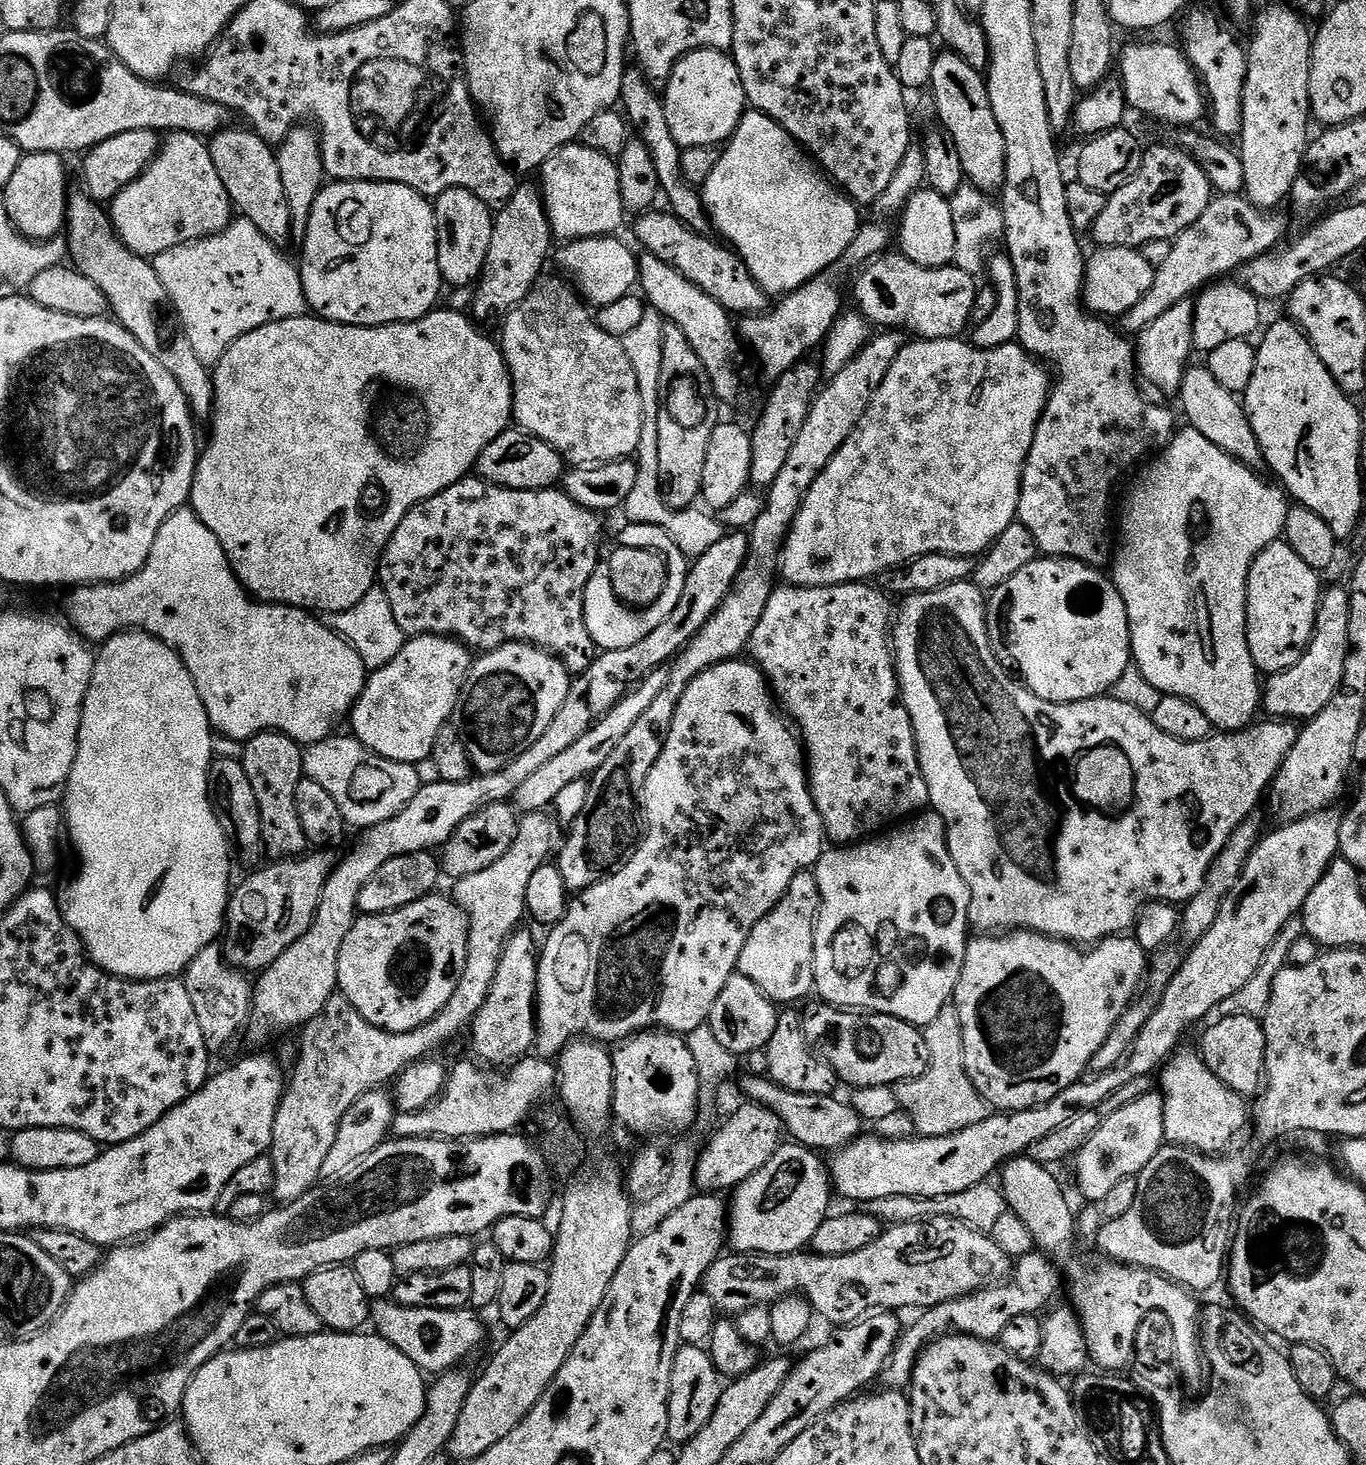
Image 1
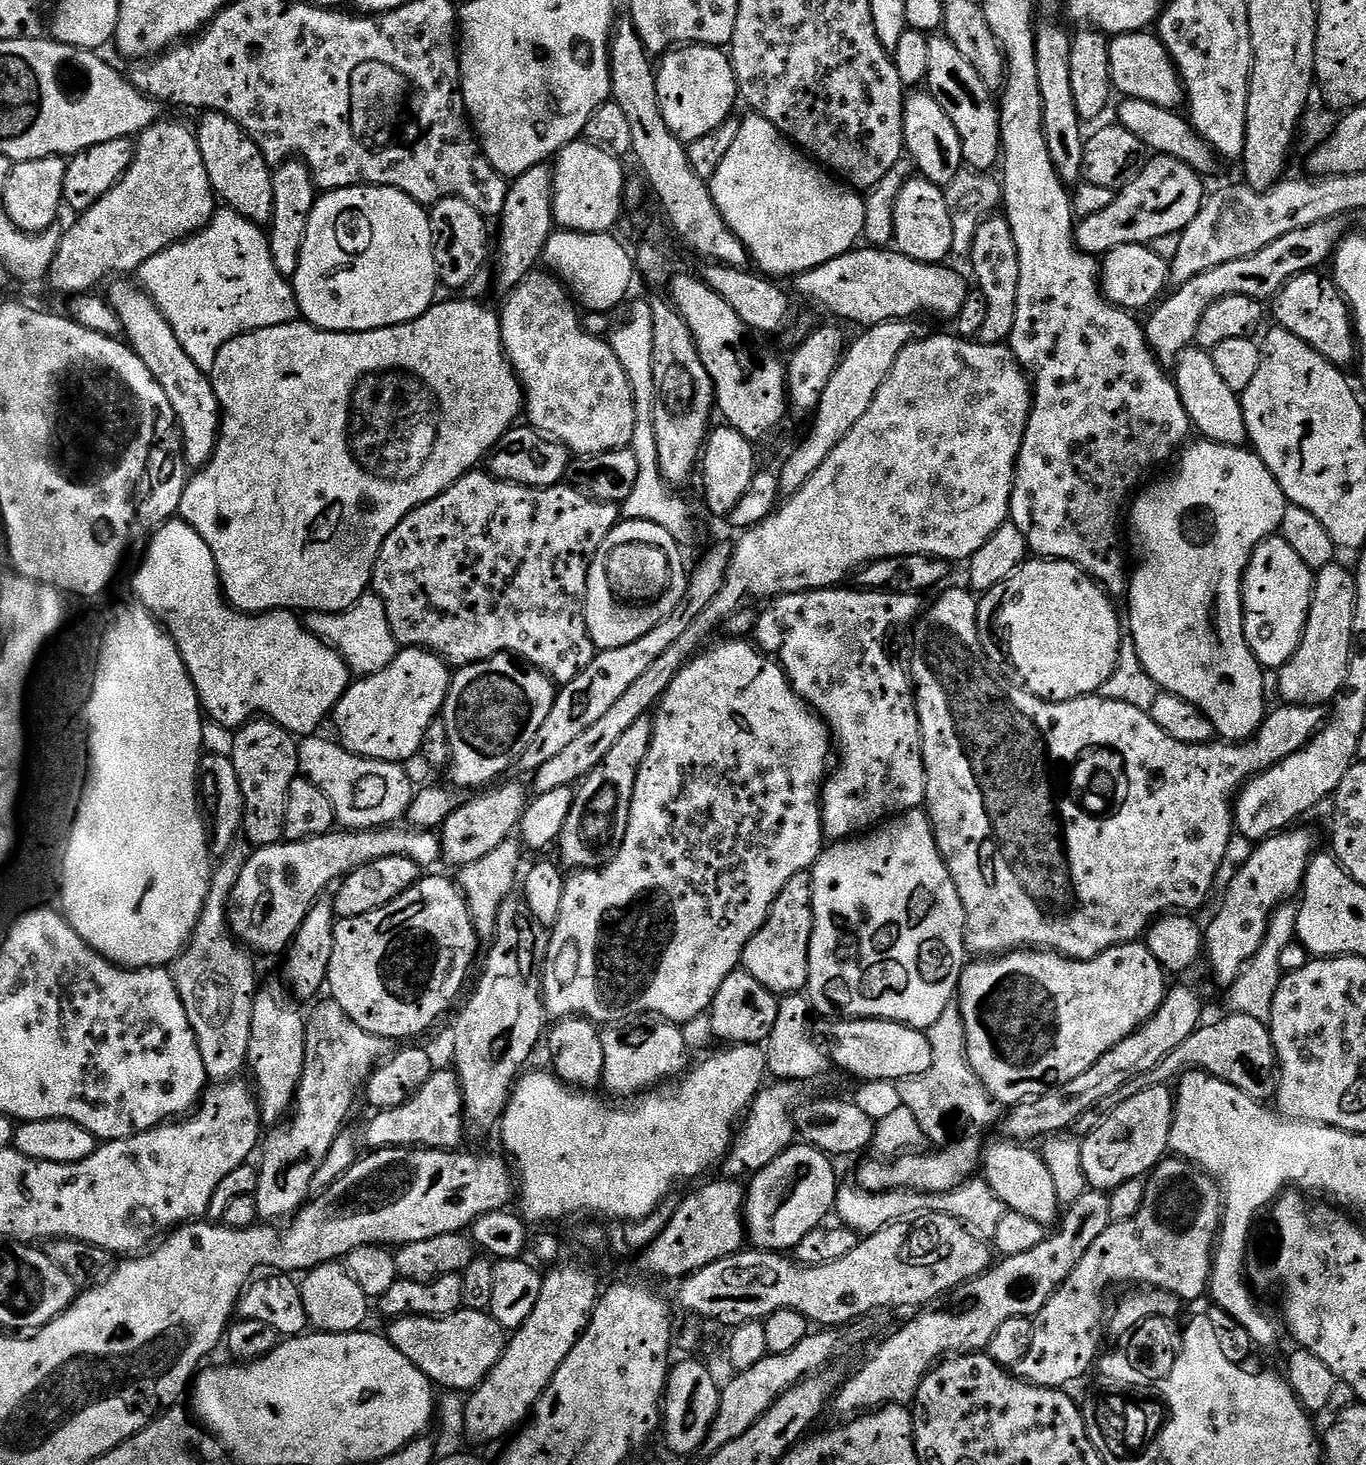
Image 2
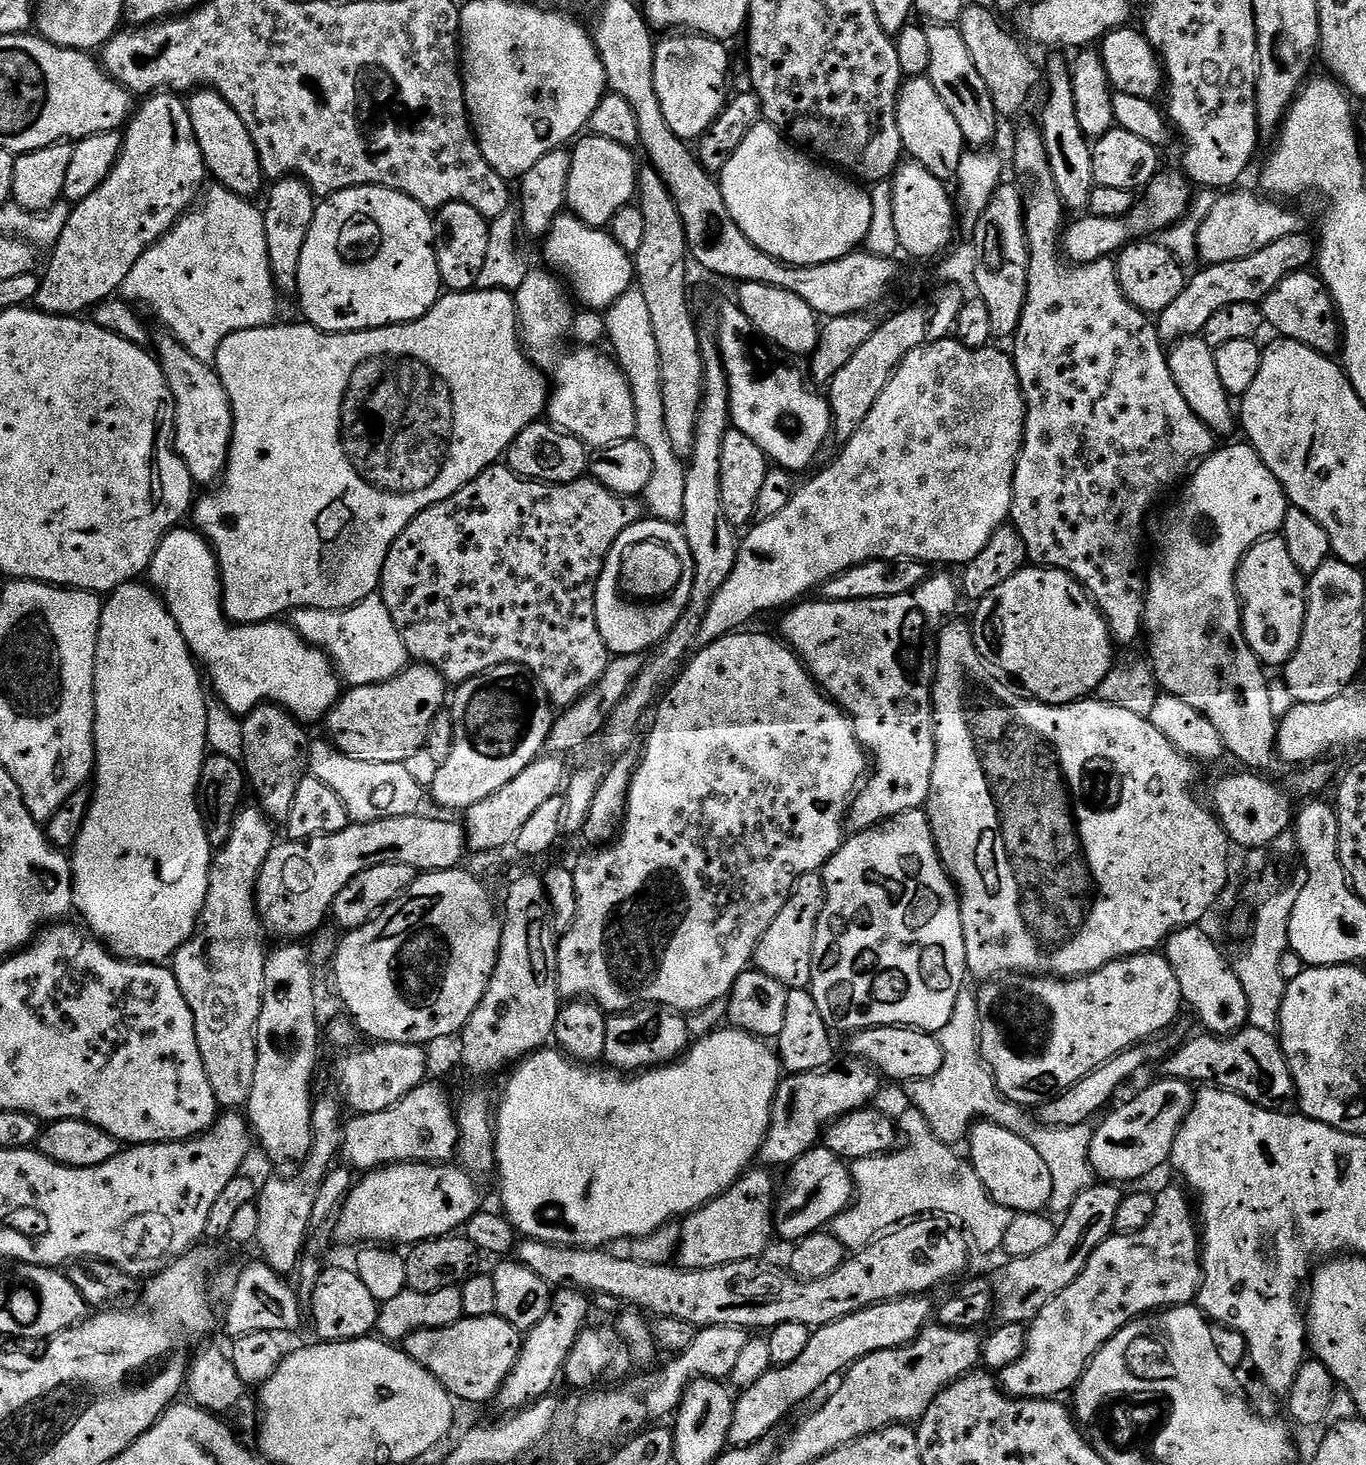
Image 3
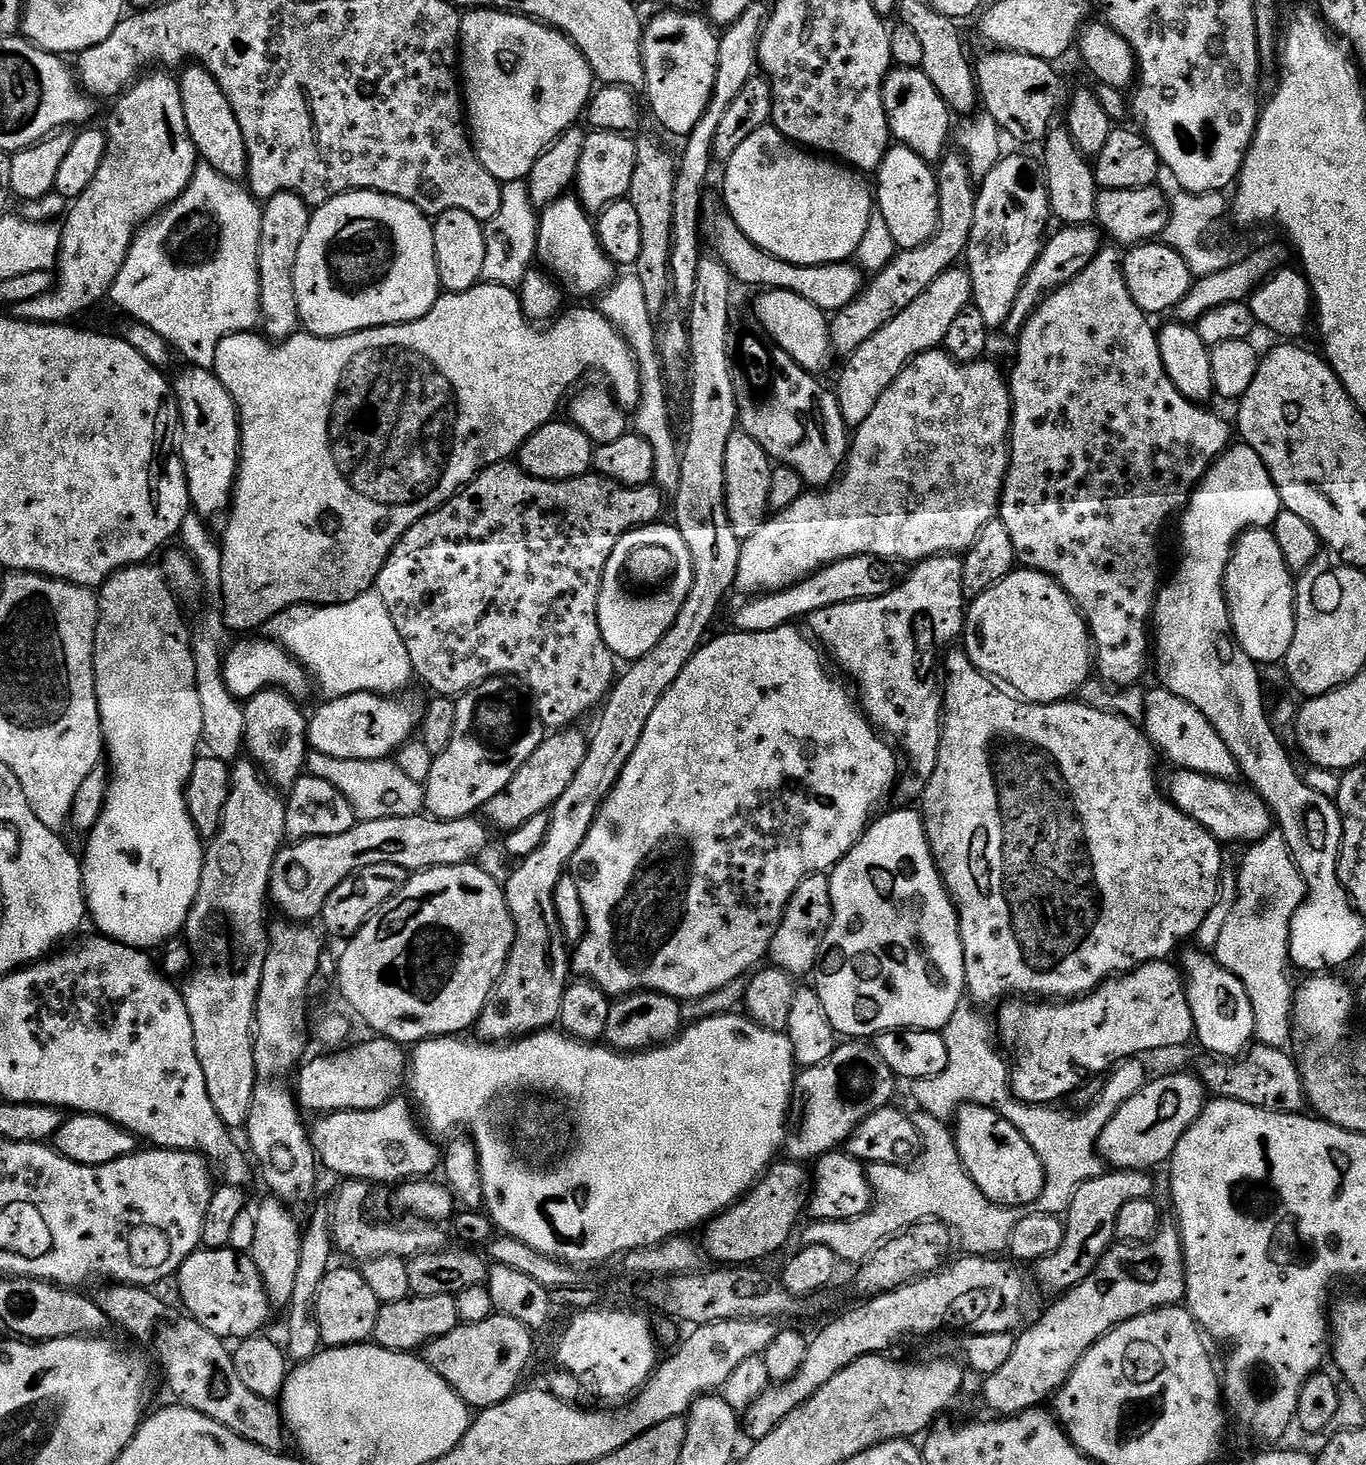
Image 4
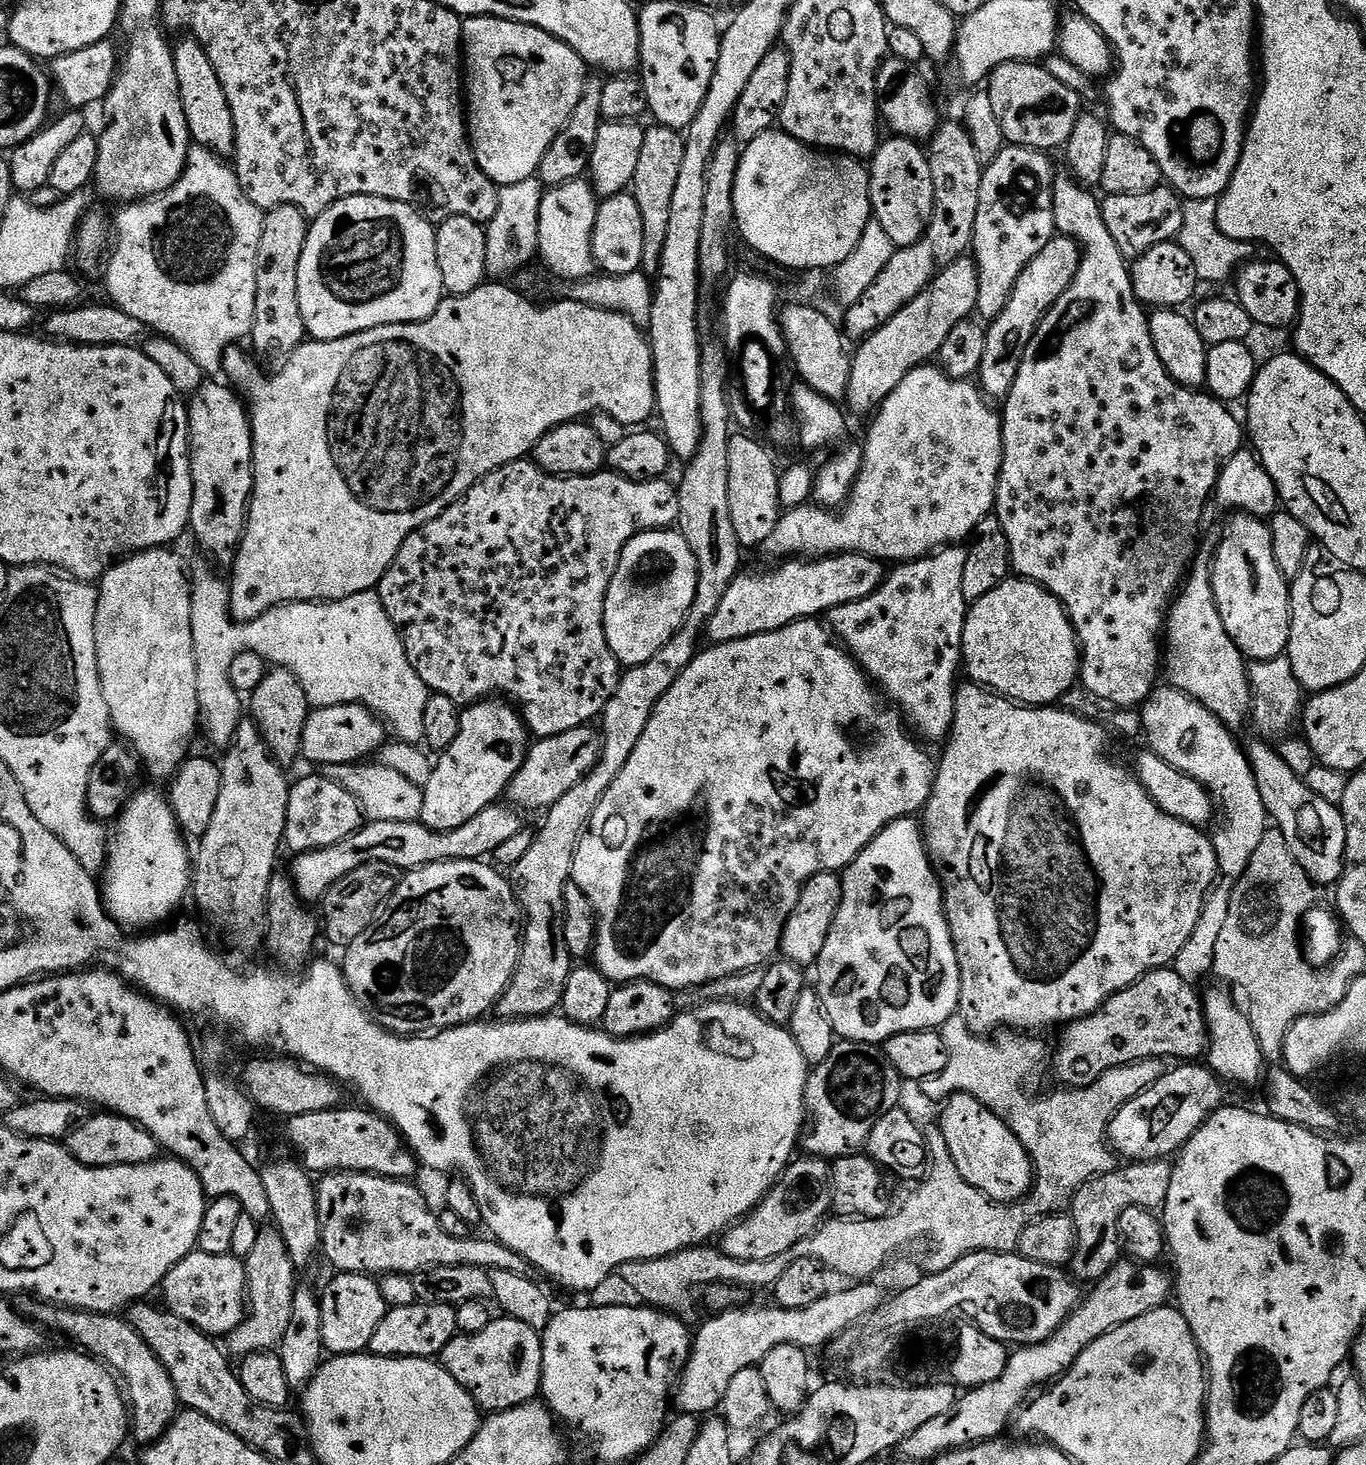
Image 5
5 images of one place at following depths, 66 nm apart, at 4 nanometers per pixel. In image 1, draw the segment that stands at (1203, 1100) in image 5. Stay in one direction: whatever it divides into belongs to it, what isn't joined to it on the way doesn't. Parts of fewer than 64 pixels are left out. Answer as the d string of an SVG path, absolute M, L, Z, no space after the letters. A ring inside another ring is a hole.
M1159 1091L1147 1093L1137 1101L1123 1106L1117 1113L1102 1120L1098 1130L1074 1157L1076 1163L1076 1184L1088 1202L1099 1202L1122 1182L1122 1178L1137 1177L1158 1154L1158 1150L1165 1147L1164 1139L1164 1097Z

